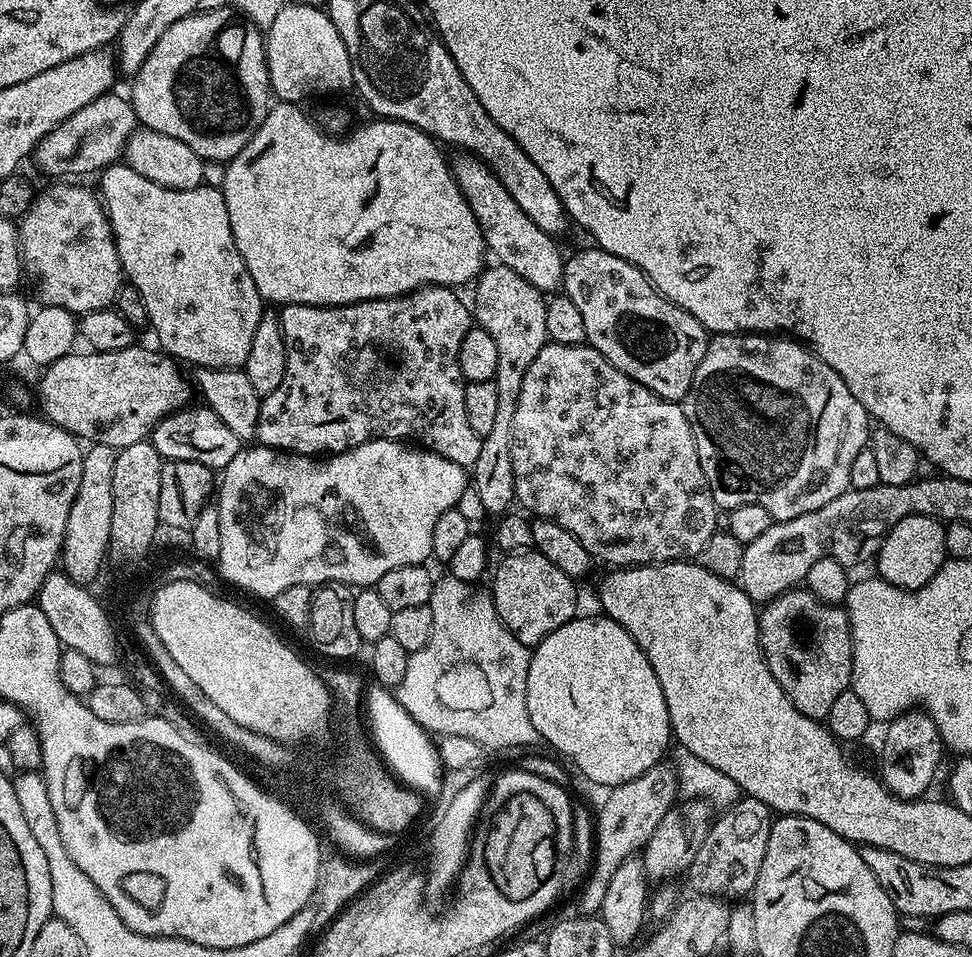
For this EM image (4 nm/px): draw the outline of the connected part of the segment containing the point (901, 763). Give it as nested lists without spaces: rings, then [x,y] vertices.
[[[909,710],[897,716],[895,720],[887,725],[884,732],[884,749],[880,752],[880,769],[878,775],[885,788],[897,796],[900,800],[919,800],[925,795],[924,792],[936,780],[936,771],[940,768],[940,763],[944,760],[946,745],[940,736],[938,726],[934,718],[930,718],[923,710]]]

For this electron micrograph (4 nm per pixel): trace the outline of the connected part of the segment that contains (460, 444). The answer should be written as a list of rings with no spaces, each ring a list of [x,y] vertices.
[[[425,286],[417,288],[414,292],[408,292],[405,296],[391,296],[390,298],[382,298],[381,300],[359,300],[357,304],[338,304],[335,306],[321,306],[318,304],[286,304],[279,309],[278,319],[280,329],[282,330],[282,338],[286,342],[286,372],[282,374],[282,383],[278,386],[278,390],[271,392],[269,396],[263,397],[260,402],[260,413],[258,414],[258,430],[256,431],[256,440],[265,448],[279,448],[282,452],[290,452],[297,456],[315,456],[321,454],[335,454],[337,452],[345,452],[354,446],[364,444],[367,440],[398,440],[401,442],[415,442],[417,445],[423,446],[430,452],[437,452],[442,458],[450,458],[450,462],[458,462],[458,466],[462,466],[466,470],[471,469],[474,462],[478,462],[478,450],[482,450],[482,437],[474,434],[474,430],[470,426],[470,421],[466,419],[466,394],[464,393],[464,385],[466,383],[462,370],[456,364],[458,362],[458,350],[462,346],[462,338],[466,338],[466,334],[474,326],[474,312],[471,307],[464,305],[464,300],[460,297],[459,291],[450,288],[441,288],[439,286]]]

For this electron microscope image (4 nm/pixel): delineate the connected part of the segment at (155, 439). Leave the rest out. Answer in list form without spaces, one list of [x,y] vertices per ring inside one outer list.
[[[185,406],[178,412],[171,412],[162,417],[152,429],[150,443],[158,450],[164,460],[185,460],[186,462],[202,462],[202,466],[213,470],[223,470],[240,452],[242,442],[218,414],[207,406],[192,408]]]

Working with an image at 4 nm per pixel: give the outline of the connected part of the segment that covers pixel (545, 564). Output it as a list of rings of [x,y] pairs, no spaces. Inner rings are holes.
[[[535,550],[514,552],[503,557],[504,561],[491,573],[490,595],[498,610],[500,620],[518,638],[518,642],[535,646],[543,642],[558,626],[577,619],[576,584],[550,558]]]

